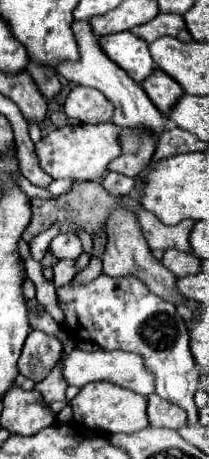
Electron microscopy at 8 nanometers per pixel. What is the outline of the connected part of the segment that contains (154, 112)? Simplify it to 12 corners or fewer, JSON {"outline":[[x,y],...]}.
{"outline":[[73,22],[73,84],[101,90],[117,126],[159,132],[167,118],[105,52],[89,22]]}

